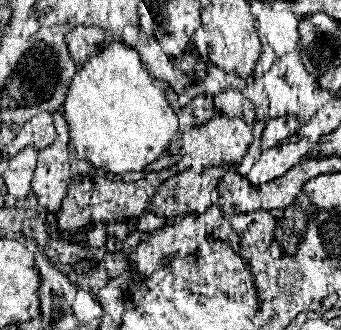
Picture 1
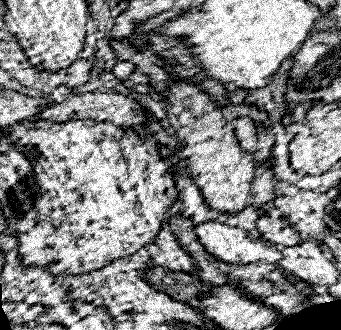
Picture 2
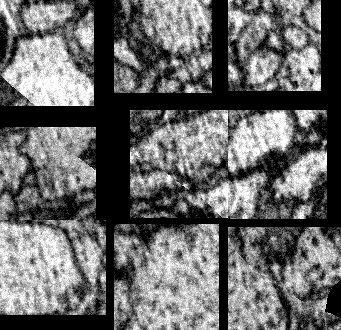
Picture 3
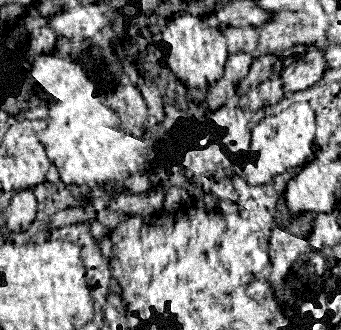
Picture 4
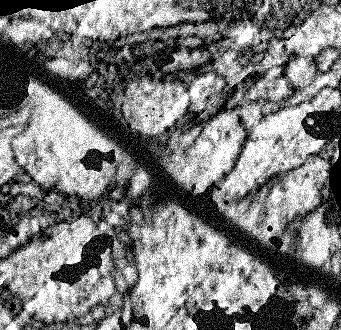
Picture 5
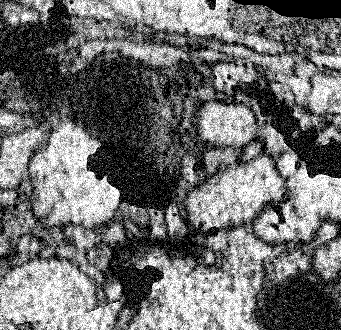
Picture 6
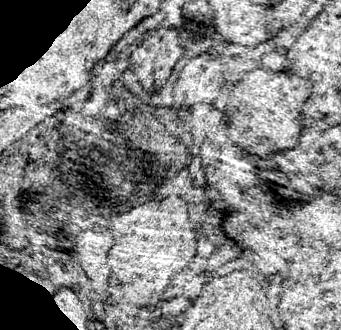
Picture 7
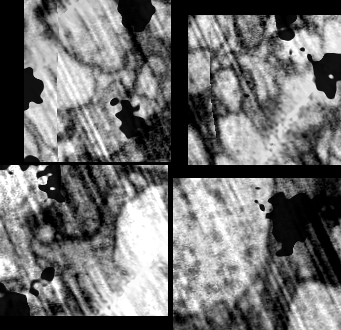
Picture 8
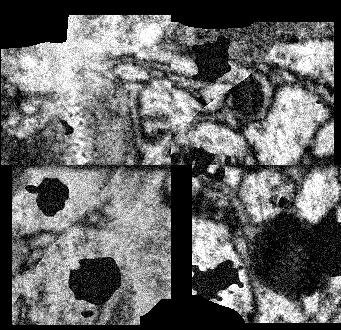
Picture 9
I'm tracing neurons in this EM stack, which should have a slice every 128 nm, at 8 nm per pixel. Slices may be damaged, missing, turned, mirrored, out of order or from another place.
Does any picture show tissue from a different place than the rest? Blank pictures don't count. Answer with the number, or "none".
8

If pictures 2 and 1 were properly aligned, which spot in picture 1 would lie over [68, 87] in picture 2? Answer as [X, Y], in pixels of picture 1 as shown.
[88, 296]

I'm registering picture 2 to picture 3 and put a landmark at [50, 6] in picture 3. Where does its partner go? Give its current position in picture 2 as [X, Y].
[328, 10]

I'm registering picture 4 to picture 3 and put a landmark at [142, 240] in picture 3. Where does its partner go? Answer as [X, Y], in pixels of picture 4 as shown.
[150, 233]

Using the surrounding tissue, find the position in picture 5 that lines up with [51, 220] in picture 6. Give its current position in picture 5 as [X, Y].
[49, 203]

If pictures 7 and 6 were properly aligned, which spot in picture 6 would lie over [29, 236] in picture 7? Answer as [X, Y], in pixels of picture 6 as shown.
[3, 88]

